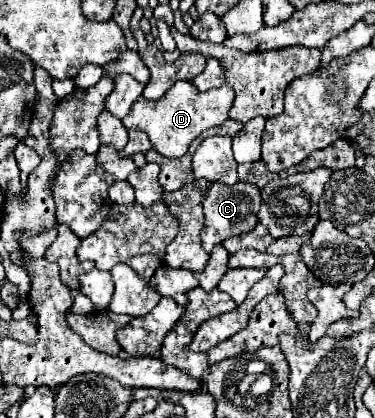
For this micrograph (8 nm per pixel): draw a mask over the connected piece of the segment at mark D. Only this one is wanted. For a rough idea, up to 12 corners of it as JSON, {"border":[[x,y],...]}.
{"border":[[176,82],[160,100],[140,96],[122,118],[156,152],[182,158],[222,126],[232,86],[200,92]]}

